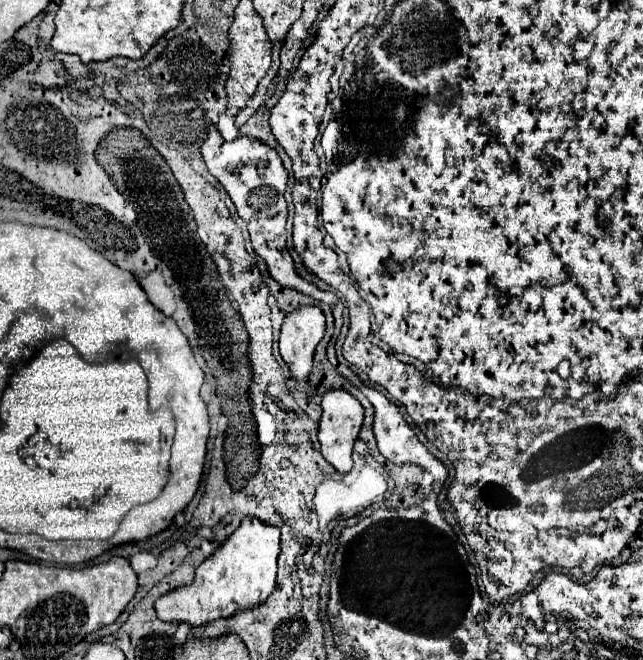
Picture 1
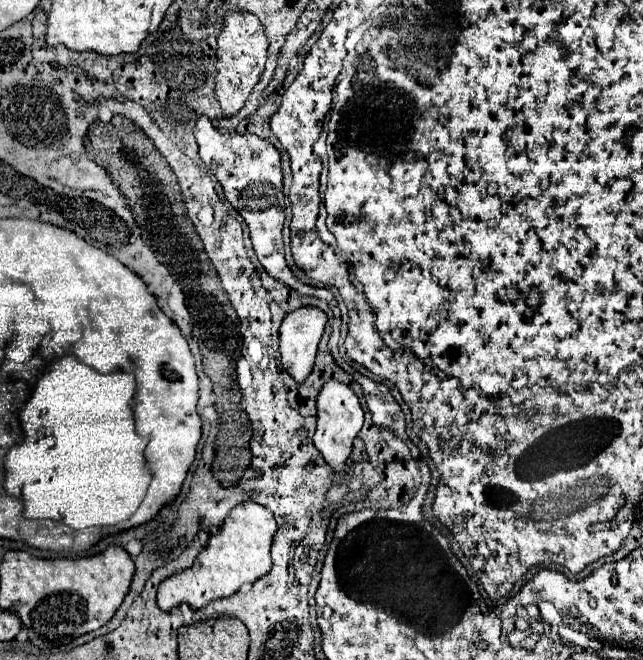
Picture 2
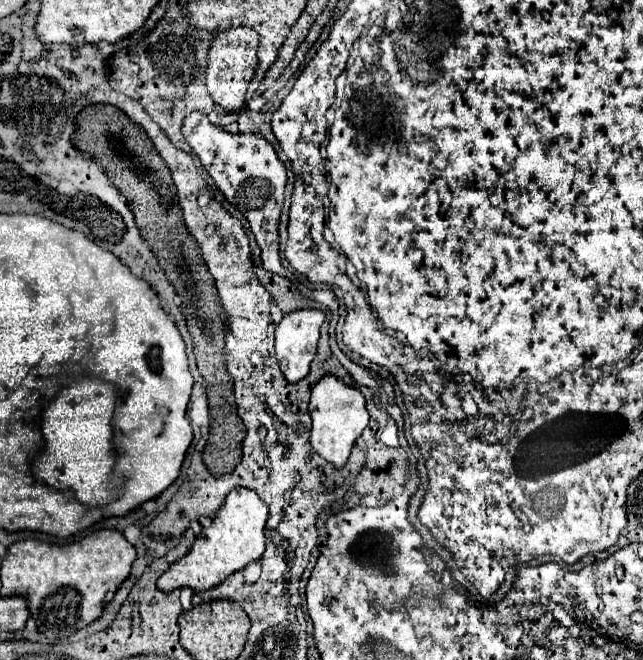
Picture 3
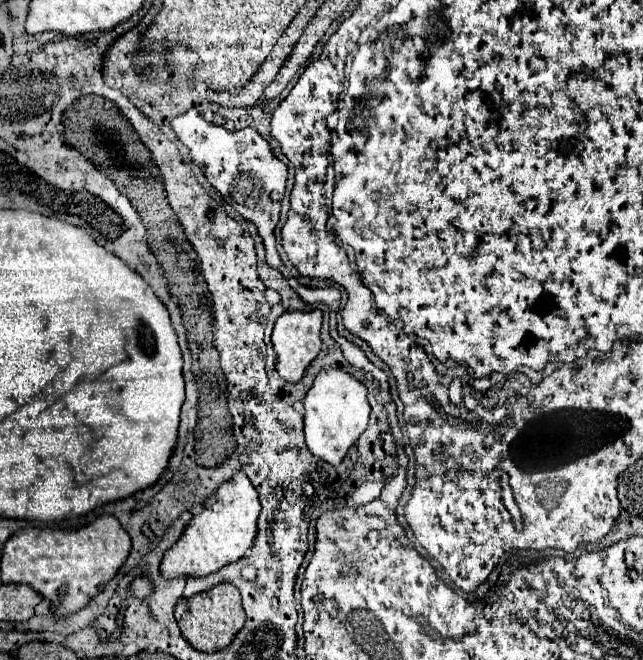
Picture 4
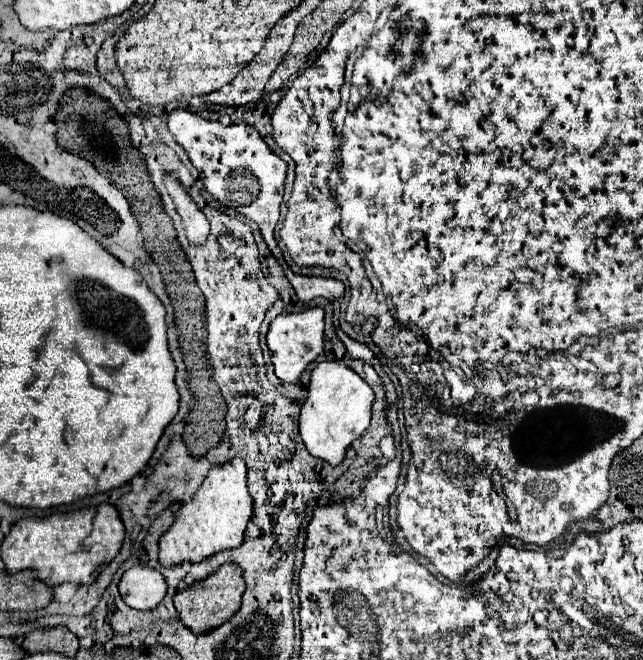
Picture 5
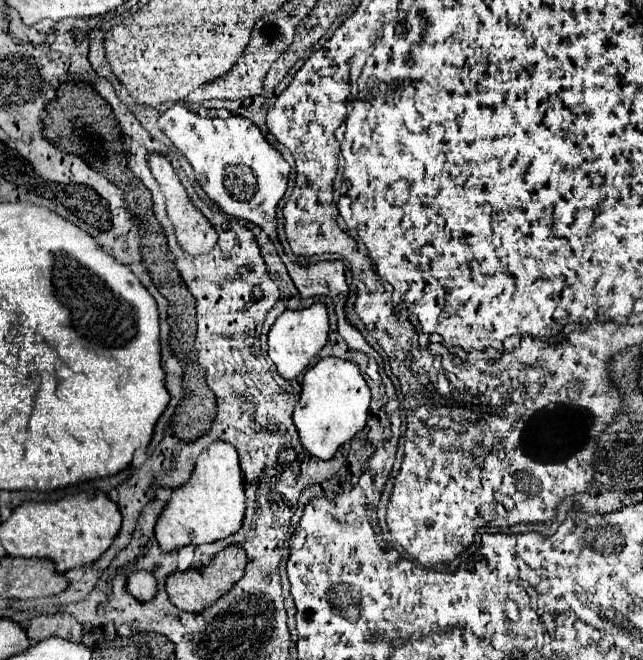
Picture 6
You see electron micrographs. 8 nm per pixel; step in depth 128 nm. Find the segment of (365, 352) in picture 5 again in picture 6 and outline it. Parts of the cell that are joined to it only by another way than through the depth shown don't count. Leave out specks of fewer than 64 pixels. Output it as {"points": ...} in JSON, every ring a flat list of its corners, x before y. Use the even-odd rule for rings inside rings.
{"points":[[340,318,340,326,338,326,338,330,340,330,340,336,348,342,350,348,360,348,360,352,372,354,372,346,364,342,362,334,348,322,348,318]]}

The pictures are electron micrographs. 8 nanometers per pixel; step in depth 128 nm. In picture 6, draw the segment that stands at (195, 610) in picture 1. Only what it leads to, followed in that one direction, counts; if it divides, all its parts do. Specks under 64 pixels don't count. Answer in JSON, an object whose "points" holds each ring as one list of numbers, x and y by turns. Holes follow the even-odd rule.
{"points":[[224,440,212,442,196,460,186,484,172,490,168,504,156,520,154,534,162,552,186,544,206,544,234,534,244,516,244,478,238,464,238,452]]}

